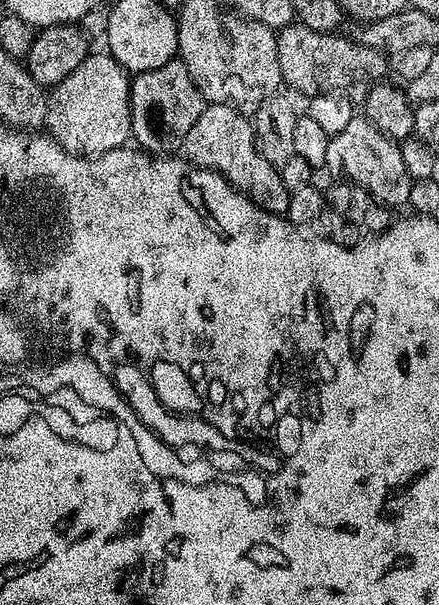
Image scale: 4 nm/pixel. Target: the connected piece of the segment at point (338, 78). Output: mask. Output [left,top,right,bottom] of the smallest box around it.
[277,21,386,97]

